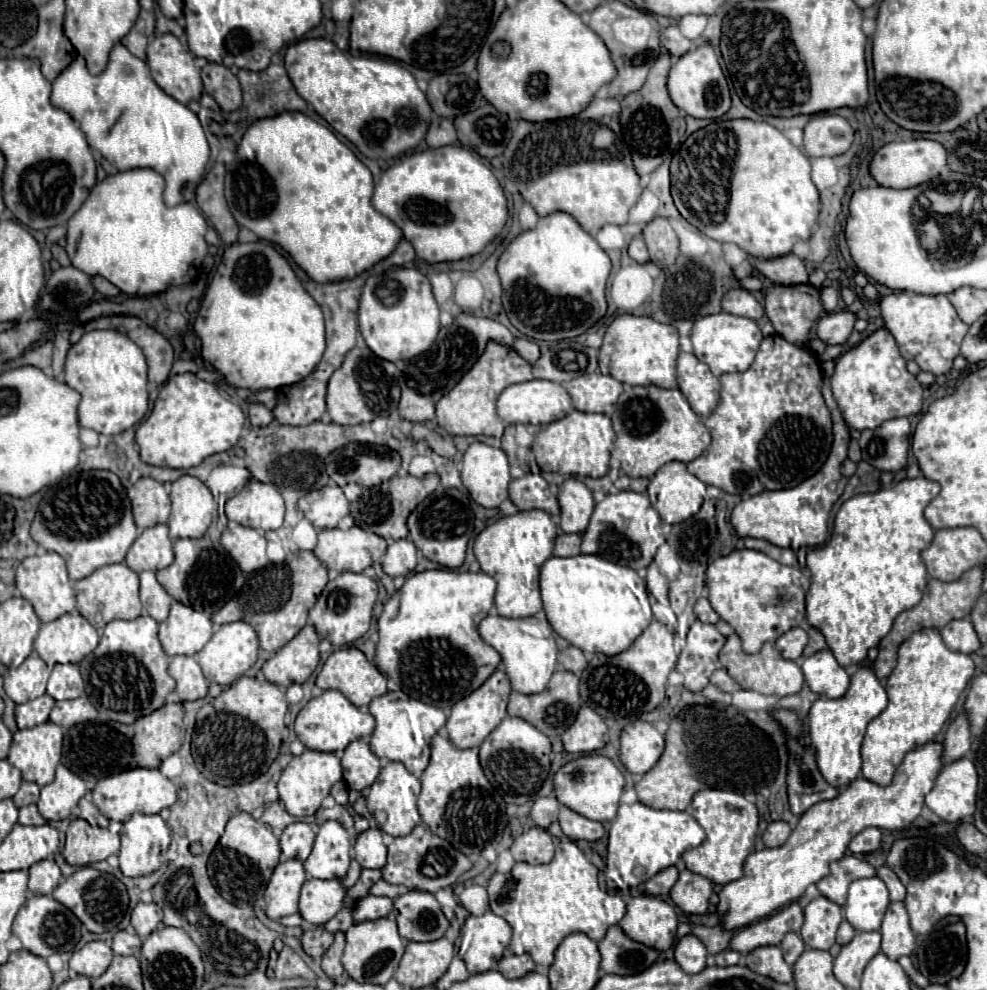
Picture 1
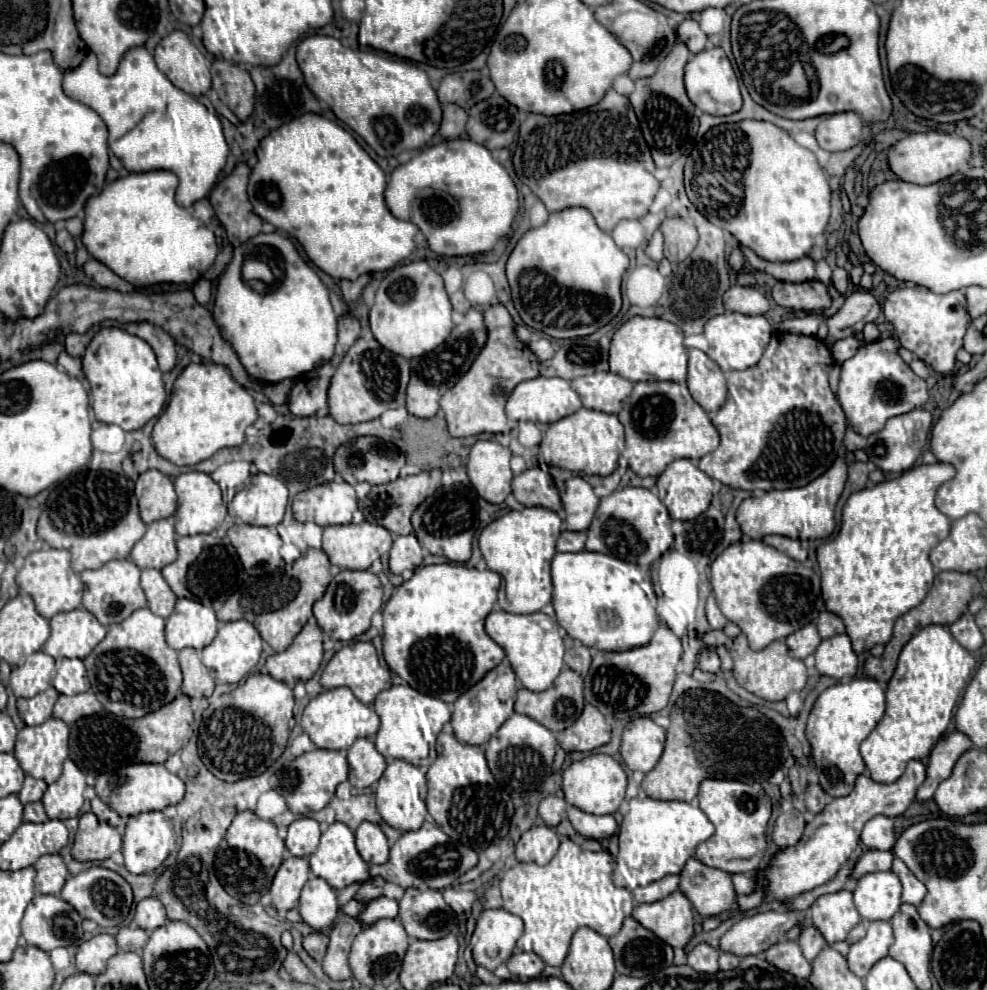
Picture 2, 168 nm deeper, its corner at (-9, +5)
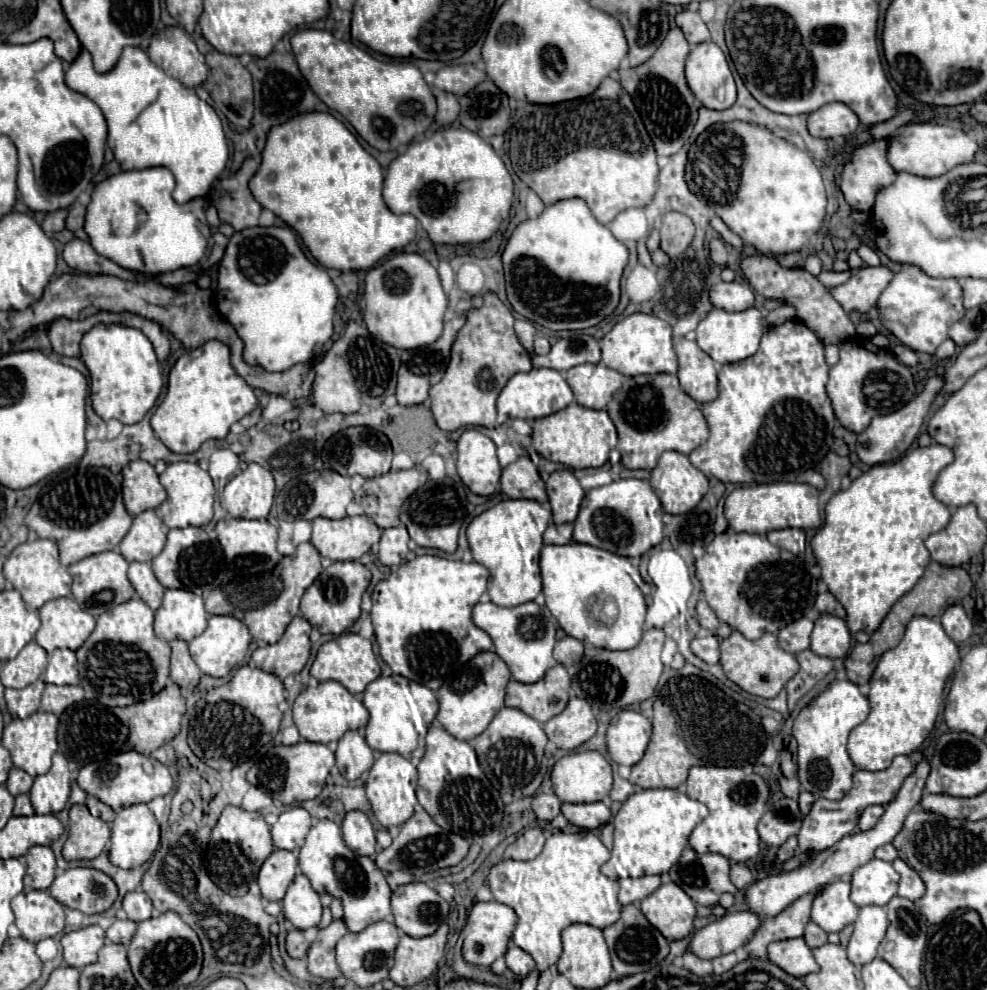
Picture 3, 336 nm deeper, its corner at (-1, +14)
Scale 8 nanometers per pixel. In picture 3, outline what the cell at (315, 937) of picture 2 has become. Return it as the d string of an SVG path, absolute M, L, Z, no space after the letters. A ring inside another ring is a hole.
M294 929L294 931L290 931L290 933L286 935L286 951L288 951L288 955L290 955L292 959L304 959L306 953L308 953L308 947L310 947L310 945L306 943L302 931Z

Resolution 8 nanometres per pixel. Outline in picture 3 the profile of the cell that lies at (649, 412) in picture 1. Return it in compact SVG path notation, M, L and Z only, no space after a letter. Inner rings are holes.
M656 373L626 377L620 391L606 407L618 429L618 453L628 469L654 469L664 451L688 455L708 439L708 425L698 403L684 393L676 375Z

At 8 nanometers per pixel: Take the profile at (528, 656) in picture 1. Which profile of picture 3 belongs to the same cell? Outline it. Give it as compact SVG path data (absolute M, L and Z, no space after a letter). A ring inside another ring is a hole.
M534 601L516 607L500 607L494 603L476 603L472 621L490 635L498 657L508 665L512 677L520 683L536 683L554 665L552 649L556 643L556 625Z

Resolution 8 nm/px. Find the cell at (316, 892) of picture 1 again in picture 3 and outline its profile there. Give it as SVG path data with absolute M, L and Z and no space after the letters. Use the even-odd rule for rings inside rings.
M298 873L290 883L282 899L282 911L286 921L290 921L300 931L316 927L320 923L320 895L312 889L308 877L304 877L302 873Z

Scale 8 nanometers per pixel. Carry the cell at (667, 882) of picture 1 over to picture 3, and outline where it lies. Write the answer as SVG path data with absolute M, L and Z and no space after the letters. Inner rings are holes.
M644 875L638 879L620 879L620 903L622 905L630 905L630 903L638 903L644 897L648 897L650 893L654 893L662 883L662 877L658 875Z

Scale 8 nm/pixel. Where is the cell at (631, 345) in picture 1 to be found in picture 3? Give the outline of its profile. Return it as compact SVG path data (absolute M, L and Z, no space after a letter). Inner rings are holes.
M646 313L628 315L600 339L600 349L602 349L602 363L628 377L644 375L644 373L674 375L678 371L676 353L672 347L672 327L654 315L646 315Z

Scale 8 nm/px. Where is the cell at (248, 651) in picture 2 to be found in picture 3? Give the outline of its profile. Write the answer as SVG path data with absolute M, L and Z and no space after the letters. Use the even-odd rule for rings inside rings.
M212 615L208 619L206 631L190 641L190 653L196 665L202 669L202 673L210 677L226 677L234 667L242 663L250 641L252 641L252 635L242 621L238 621L232 615Z

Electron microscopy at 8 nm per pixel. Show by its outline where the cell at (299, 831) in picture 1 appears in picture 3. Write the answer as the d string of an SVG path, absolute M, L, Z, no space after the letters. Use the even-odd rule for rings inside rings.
M302 807L286 809L270 829L274 847L286 851L298 851L304 845L310 827L312 827L312 817L306 809Z

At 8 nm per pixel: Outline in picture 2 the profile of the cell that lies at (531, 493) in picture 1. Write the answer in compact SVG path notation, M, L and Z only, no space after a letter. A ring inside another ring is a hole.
M530 468L514 476L512 494L524 506L544 506L554 512L562 510L562 500L552 476L540 468Z

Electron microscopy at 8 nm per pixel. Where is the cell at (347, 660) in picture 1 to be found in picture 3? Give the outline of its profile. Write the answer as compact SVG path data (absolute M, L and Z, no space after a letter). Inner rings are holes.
M342 633L336 639L320 645L316 659L310 667L310 675L318 681L338 681L342 683L350 693L362 693L370 681L380 677L380 665L376 661L376 655L372 651L372 643L356 633Z

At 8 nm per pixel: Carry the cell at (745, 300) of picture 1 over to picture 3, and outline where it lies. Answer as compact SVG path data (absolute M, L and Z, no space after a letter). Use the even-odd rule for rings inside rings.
M716 283L712 285L712 293L710 293L710 301L716 309L724 309L724 311L744 311L748 307L754 305L754 291L750 289L748 283Z

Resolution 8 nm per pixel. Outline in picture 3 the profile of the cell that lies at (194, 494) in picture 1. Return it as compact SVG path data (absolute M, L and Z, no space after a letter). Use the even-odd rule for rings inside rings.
M178 461L178 463L170 463L166 467L166 471L160 475L160 483L166 487L166 493L168 493L166 505L162 505L164 513L160 513L164 525L168 525L172 529L172 527L188 527L188 525L200 527L200 525L210 523L210 519L214 515L212 505L214 505L216 491L214 491L208 471L200 469L198 463Z

